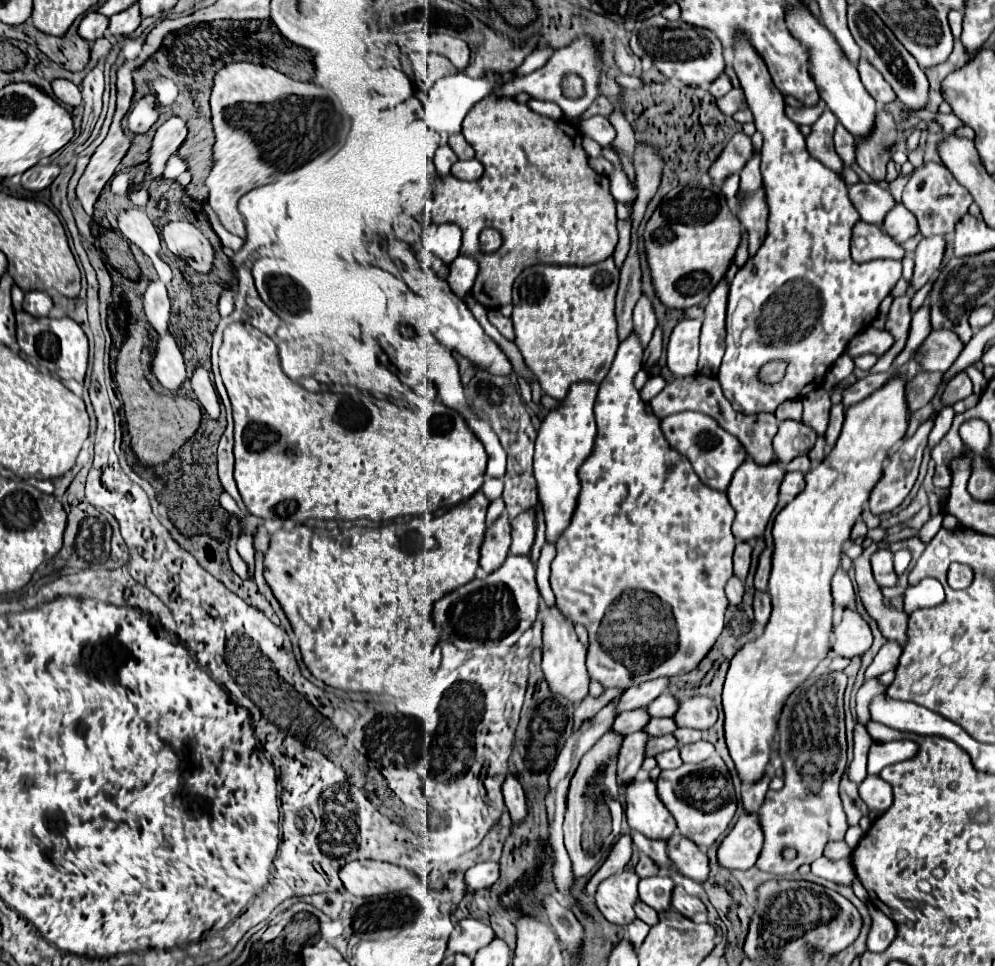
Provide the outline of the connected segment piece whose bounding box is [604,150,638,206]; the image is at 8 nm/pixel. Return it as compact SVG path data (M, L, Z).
M604 150L604 158L614 166L614 170L610 174L610 190L612 190L612 196L616 198L616 202L620 202L624 206L634 206L634 202L638 198L638 188L626 176L618 154L612 152L612 150Z

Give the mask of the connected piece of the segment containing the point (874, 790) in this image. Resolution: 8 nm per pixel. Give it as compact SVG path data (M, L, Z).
M866 776L860 784L860 798L868 804L870 810L886 812L892 806L892 786L880 776Z

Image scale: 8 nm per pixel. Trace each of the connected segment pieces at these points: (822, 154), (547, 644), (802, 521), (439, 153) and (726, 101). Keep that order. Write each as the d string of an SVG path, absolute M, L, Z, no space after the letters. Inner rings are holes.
M824 110L822 116L812 124L812 132L806 136L806 144L808 144L808 152L816 160L820 160L826 168L830 168L838 176L842 176L844 162L836 154L834 142L832 142L832 132L834 132L836 122L838 122L838 118L830 110Z
M542 604L540 616L544 620L544 646L542 646L544 678L554 694L558 694L558 696L566 698L568 702L572 702L574 706L578 706L588 696L588 684L590 684L590 676L586 672L586 646L578 640L578 636L574 632L574 624L570 624L570 620L562 618L556 608L546 608L546 604Z
M908 372L894 374L880 390L872 392L858 404L852 404L846 410L842 434L832 448L832 452L806 474L806 488L800 492L774 520L772 536L774 536L774 560L770 574L770 596L772 596L772 616L760 638L748 642L740 648L726 674L722 704L724 704L724 734L730 756L736 764L740 780L748 784L756 784L770 764L774 738L778 732L778 718L784 708L786 698L814 672L814 668L826 658L830 650L830 634L832 634L832 596L830 596L830 580L838 570L842 544L848 540L850 530L858 516L862 514L864 502L870 498L872 488L882 478L882 464L888 450L906 434L908 430L908 402L906 402L906 382ZM808 550L812 556L810 572L804 572L804 560L800 554Z
M446 144L446 146L440 146L438 150L436 150L436 170L438 170L438 174L448 174L450 172L450 168L452 168L452 164L454 162L458 162L458 156L452 152L452 148Z
M734 88L734 90L730 90L726 96L722 96L722 98L718 100L718 108L720 108L724 114L730 114L730 116L740 110L740 104L742 104L742 108L748 106L742 88Z

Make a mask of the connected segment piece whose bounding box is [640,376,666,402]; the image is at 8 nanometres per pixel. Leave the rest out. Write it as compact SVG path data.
M658 376L658 378L650 378L650 380L644 384L644 388L640 390L642 400L644 400L644 402L650 402L658 392L664 390L664 386L666 386L666 380L664 380L662 376Z

